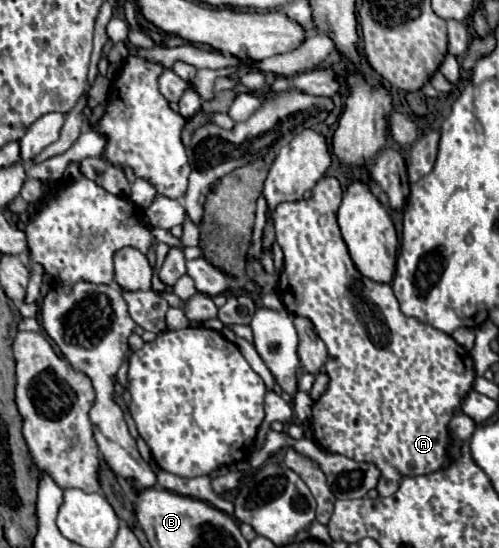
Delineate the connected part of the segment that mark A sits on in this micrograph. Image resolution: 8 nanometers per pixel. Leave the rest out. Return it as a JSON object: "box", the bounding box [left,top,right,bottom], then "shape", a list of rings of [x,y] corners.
{"box":[273,176,475,496],"shape":[[[325,176],[321,178],[315,188],[313,188],[313,194],[311,198],[303,198],[303,200],[295,200],[295,202],[281,202],[275,210],[273,210],[273,226],[275,226],[275,240],[277,244],[281,246],[283,250],[283,270],[281,270],[281,276],[279,276],[279,286],[277,286],[277,294],[279,298],[283,300],[285,308],[295,314],[295,316],[305,316],[311,320],[315,332],[319,334],[319,338],[325,342],[327,346],[327,364],[325,364],[325,370],[329,374],[329,386],[327,386],[327,392],[315,400],[313,404],[313,424],[311,424],[311,430],[313,430],[313,436],[317,440],[319,446],[323,446],[325,450],[329,452],[337,452],[337,454],[343,454],[343,456],[349,456],[353,460],[359,460],[359,462],[371,462],[375,466],[379,466],[381,470],[381,480],[379,480],[379,486],[377,486],[377,492],[379,496],[391,496],[397,492],[397,486],[401,482],[403,476],[423,476],[423,474],[431,474],[431,472],[437,472],[443,464],[449,462],[449,432],[447,432],[447,424],[449,420],[453,418],[453,414],[459,410],[461,406],[461,400],[465,398],[465,394],[471,390],[473,386],[473,380],[475,380],[475,372],[473,372],[473,360],[471,360],[471,354],[459,346],[449,334],[445,332],[437,332],[433,326],[429,324],[421,324],[419,320],[413,320],[413,318],[407,318],[403,316],[403,312],[399,310],[399,304],[397,304],[397,298],[393,296],[393,290],[389,284],[379,284],[379,282],[373,282],[369,280],[367,276],[363,276],[357,266],[353,264],[351,256],[349,256],[349,250],[347,250],[347,244],[341,236],[341,230],[339,230],[339,224],[337,224],[337,210],[339,210],[339,204],[343,200],[343,188],[339,184],[337,178],[333,176]]]}

